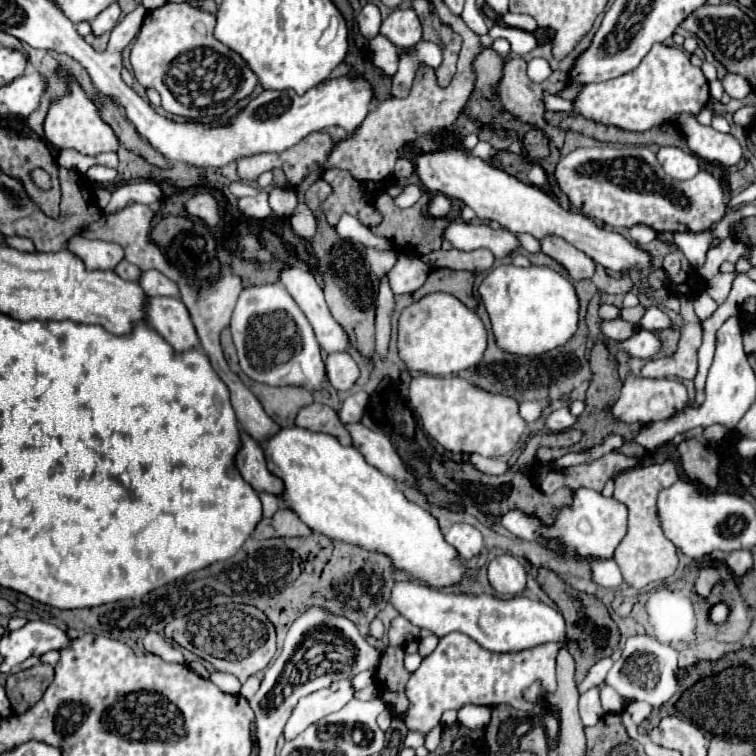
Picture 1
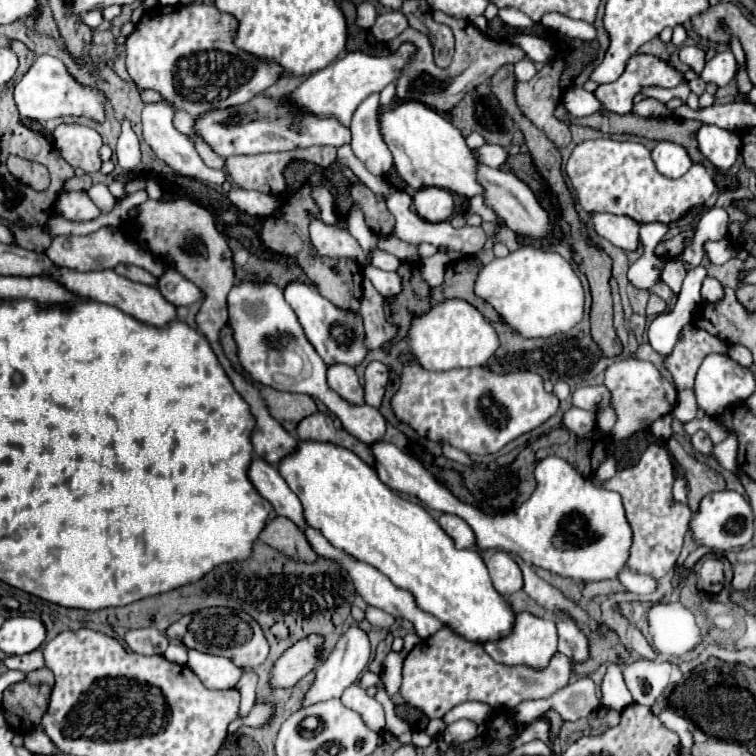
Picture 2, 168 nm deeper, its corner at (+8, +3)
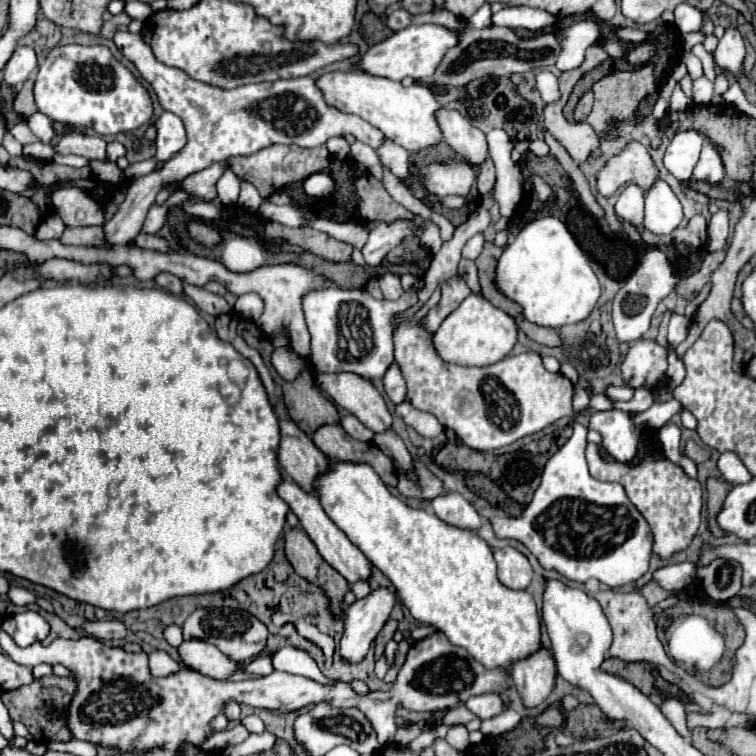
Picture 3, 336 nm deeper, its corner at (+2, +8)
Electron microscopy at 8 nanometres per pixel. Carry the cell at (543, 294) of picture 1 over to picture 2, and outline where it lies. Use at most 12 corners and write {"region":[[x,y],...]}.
{"region":[[532,245],[490,261],[476,295],[526,339],[566,333],[584,289]]}

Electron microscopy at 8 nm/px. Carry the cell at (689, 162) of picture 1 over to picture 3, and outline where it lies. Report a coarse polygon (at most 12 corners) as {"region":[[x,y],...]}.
{"region":[[678,132],[664,166],[682,184],[692,178],[706,136]]}

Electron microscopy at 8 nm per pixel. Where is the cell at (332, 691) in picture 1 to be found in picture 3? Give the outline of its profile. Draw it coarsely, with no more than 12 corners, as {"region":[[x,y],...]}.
{"region":[[380,586],[346,608],[340,654],[360,662],[396,592]]}

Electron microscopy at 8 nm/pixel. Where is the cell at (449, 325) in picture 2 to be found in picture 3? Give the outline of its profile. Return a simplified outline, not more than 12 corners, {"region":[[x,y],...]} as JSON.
{"region":[[470,294],[434,332],[442,360],[488,366],[518,324]]}

